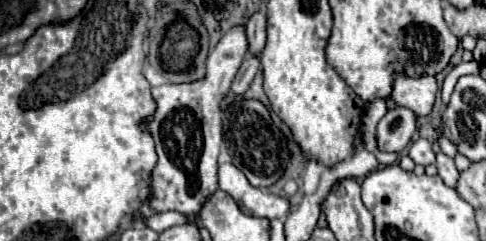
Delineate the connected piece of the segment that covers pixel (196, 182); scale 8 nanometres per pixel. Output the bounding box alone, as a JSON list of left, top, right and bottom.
[141,26,249,216]

